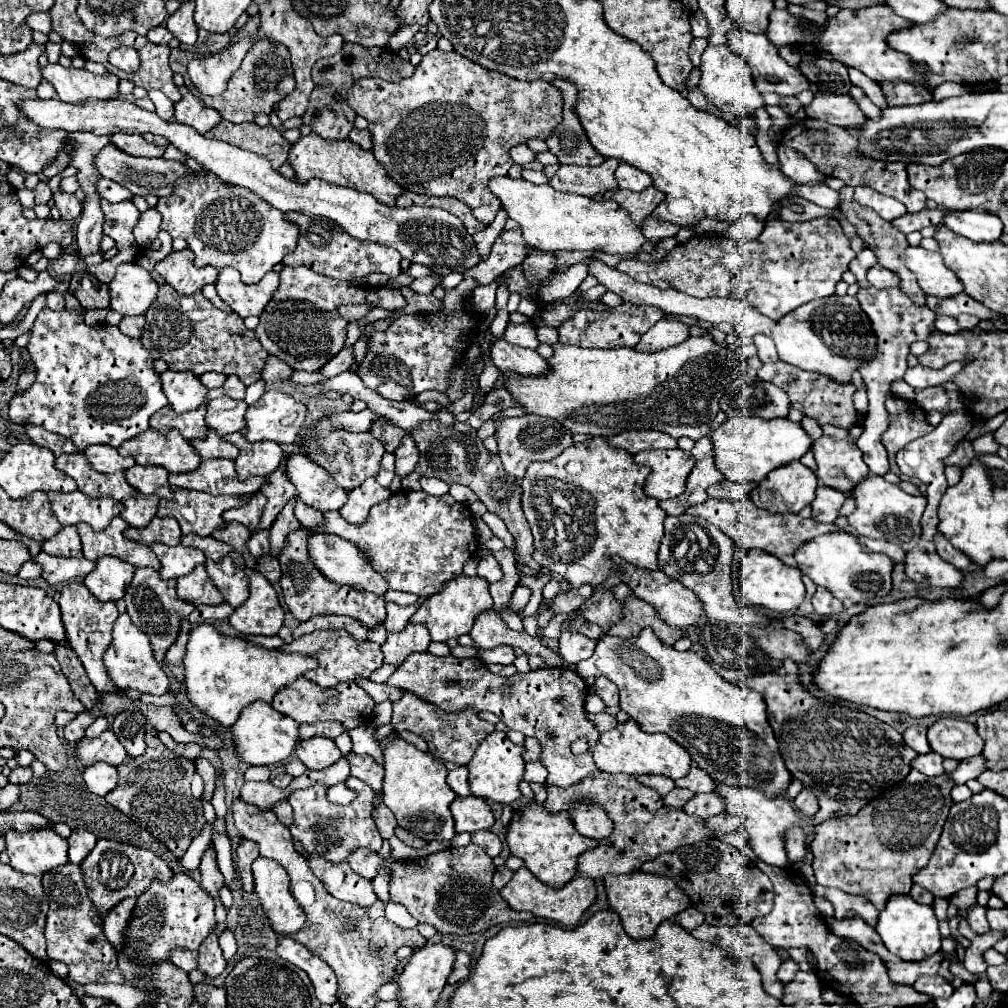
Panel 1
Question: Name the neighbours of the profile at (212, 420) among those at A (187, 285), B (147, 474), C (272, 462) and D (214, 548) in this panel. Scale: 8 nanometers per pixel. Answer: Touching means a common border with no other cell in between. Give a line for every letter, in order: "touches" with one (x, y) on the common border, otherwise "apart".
A: apart
B: apart
C: touches (233, 432)
D: apart

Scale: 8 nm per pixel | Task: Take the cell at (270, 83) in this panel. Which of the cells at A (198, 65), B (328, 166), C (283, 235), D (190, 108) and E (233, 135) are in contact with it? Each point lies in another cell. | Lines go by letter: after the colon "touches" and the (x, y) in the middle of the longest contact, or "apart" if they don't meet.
A: touches (235, 70)
B: apart
C: apart
D: touches (212, 108)
E: touches (237, 123)

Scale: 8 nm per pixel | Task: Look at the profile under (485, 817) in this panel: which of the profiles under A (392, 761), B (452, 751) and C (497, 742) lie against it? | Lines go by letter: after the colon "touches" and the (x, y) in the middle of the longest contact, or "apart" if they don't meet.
A: touches (452, 815)
B: apart
C: touches (481, 798)

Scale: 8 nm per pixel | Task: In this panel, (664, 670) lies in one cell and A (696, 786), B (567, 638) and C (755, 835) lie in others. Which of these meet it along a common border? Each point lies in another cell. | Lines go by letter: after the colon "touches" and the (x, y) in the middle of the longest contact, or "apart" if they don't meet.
A: touches (705, 771)
B: touches (590, 655)
C: touches (751, 789)

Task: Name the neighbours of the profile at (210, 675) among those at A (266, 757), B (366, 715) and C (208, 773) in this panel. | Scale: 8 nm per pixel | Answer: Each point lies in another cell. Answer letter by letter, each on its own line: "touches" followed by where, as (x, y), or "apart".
A: touches (248, 705)
B: touches (285, 686)
C: apart

